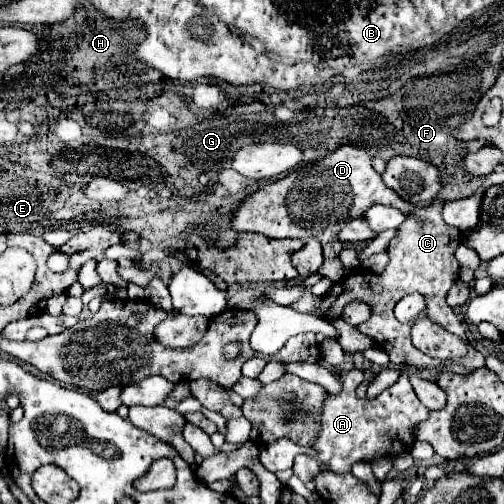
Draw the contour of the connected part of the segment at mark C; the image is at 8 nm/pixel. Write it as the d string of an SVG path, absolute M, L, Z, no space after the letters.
M435 200L429 206L413 208L413 212L399 226L395 238L391 240L391 244L387 248L389 264L385 266L383 272L353 270L341 282L337 282L325 296L315 298L307 290L297 302L291 304L291 308L297 310L297 312L303 312L303 314L313 314L315 310L321 310L319 316L323 320L327 320L329 324L333 324L333 320L341 316L347 302L353 302L353 300L371 302L373 314L367 322L363 322L363 334L373 338L389 354L393 364L397 364L397 366L417 366L419 370L429 370L429 372L443 372L443 368L453 366L453 364L465 366L469 370L483 368L485 366L485 356L481 352L477 352L473 346L467 346L467 350L469 350L467 356L457 358L453 362L443 362L439 358L431 358L431 356L419 352L411 344L411 338L409 338L409 328L411 326L401 324L393 314L395 304L403 296L407 296L411 292L419 292L425 298L425 312L421 316L435 318L437 324L441 324L445 330L457 334L459 338L463 338L463 342L467 342L467 336L465 336L465 330L463 330L461 322L457 320L457 316L453 314L453 310L445 302L445 294L459 280L459 264L455 260L455 250L461 244L461 230L443 222L441 208L443 208L443 200Z

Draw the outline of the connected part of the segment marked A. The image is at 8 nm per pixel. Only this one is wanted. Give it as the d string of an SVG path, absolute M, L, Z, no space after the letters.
M349 370L341 382L341 392L327 394L321 410L321 426L317 440L313 442L315 456L301 454L295 458L293 472L301 482L311 482L321 472L349 474L351 466L357 462L377 462L383 458L395 458L401 448L401 436L415 434L415 428L429 418L429 408L425 408L415 396L409 376L403 372L399 382L375 398L357 398L357 388L363 382L363 370Z

